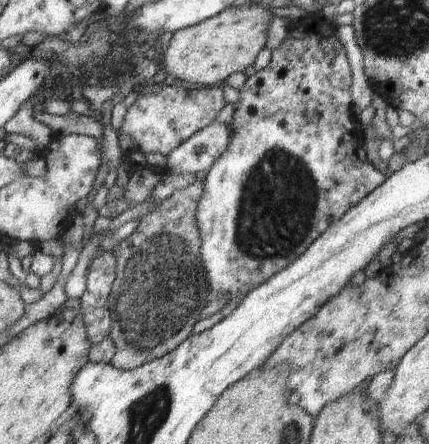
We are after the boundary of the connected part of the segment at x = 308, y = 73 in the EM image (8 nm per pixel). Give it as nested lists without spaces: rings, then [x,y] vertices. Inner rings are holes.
[[[309,29],[307,33],[309,35],[305,35],[305,37],[291,37],[289,34],[283,43],[272,51],[272,58],[268,65],[246,79],[244,86],[239,90],[240,98],[234,103],[233,121],[228,124],[229,143],[226,150],[222,151],[220,157],[210,167],[203,181],[203,193],[196,209],[196,224],[200,229],[200,258],[204,269],[203,275],[207,278],[213,298],[219,293],[229,293],[227,303],[236,295],[249,288],[251,291],[291,265],[333,222],[339,221],[347,211],[355,207],[374,189],[377,189],[388,176],[374,167],[363,149],[363,125],[352,110],[353,103],[350,92],[352,71],[338,35],[331,33],[331,31],[329,33],[319,31],[319,29]]]

